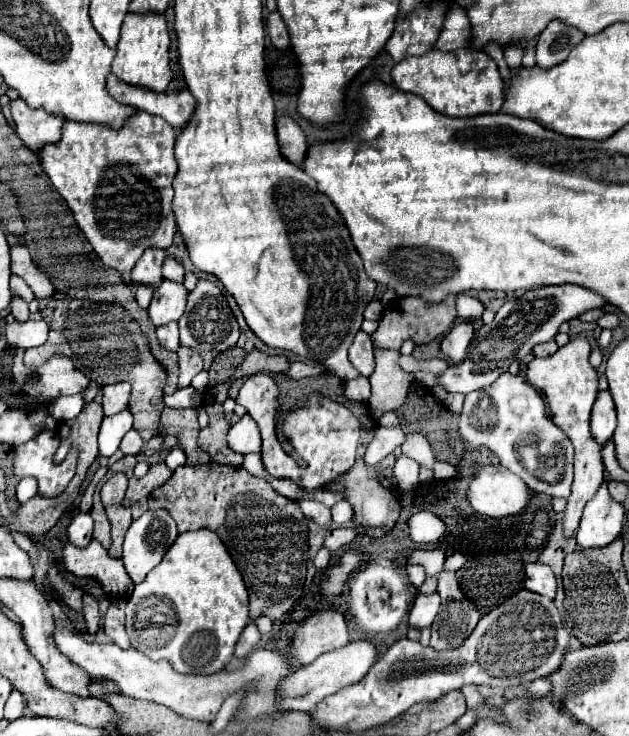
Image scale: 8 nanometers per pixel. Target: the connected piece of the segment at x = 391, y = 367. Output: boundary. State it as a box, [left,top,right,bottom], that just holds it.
[369,349,413,411]

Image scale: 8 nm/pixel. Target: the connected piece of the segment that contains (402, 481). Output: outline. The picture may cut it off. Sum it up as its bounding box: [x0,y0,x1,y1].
[395,457,419,491]

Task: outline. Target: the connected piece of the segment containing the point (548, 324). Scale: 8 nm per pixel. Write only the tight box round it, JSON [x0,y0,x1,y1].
[439,285,607,395]

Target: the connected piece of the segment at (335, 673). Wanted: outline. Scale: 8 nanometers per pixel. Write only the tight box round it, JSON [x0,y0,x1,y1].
[277,641,377,713]

